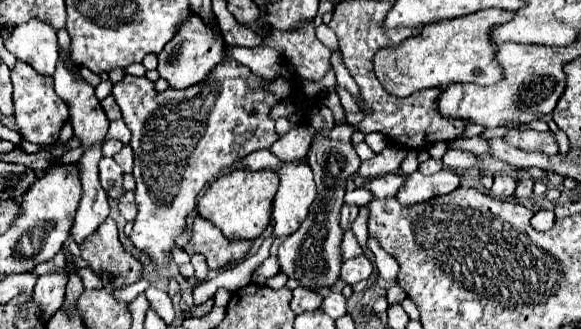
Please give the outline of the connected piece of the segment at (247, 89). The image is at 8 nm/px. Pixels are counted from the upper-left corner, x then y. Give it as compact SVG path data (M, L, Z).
M233 58L221 60L203 82L189 86L185 90L167 88L165 92L157 92L153 82L137 76L125 76L121 82L113 86L113 96L121 108L121 118L131 130L131 142L135 154L133 176L137 182L135 202L139 214L133 224L131 242L155 258L159 264L169 260L169 250L175 246L175 236L183 232L185 216L195 210L197 194L209 184L221 170L229 168L233 162L257 152L261 148L269 148L277 138L281 138L275 130L275 122L269 118L271 108L279 102L271 90L265 86L269 80L253 74L247 66L239 64Z

